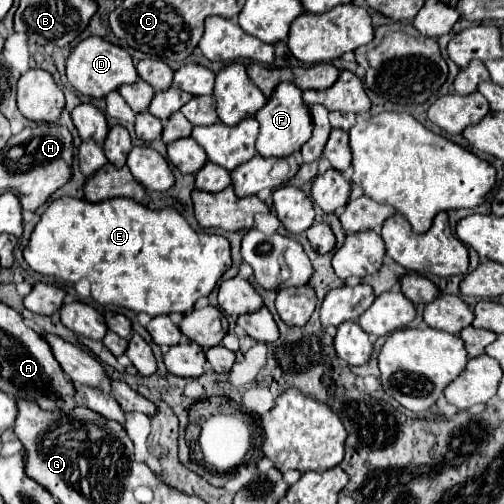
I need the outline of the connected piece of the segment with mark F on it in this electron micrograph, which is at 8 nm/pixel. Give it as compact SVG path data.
M294 82L278 84L274 94L268 98L266 106L262 106L262 110L258 110L256 120L260 122L260 134L256 140L256 150L264 158L268 158L268 156L274 156L274 158L290 156L296 150L300 150L302 144L312 134L310 110L302 100L302 90L298 86L294 86Z

